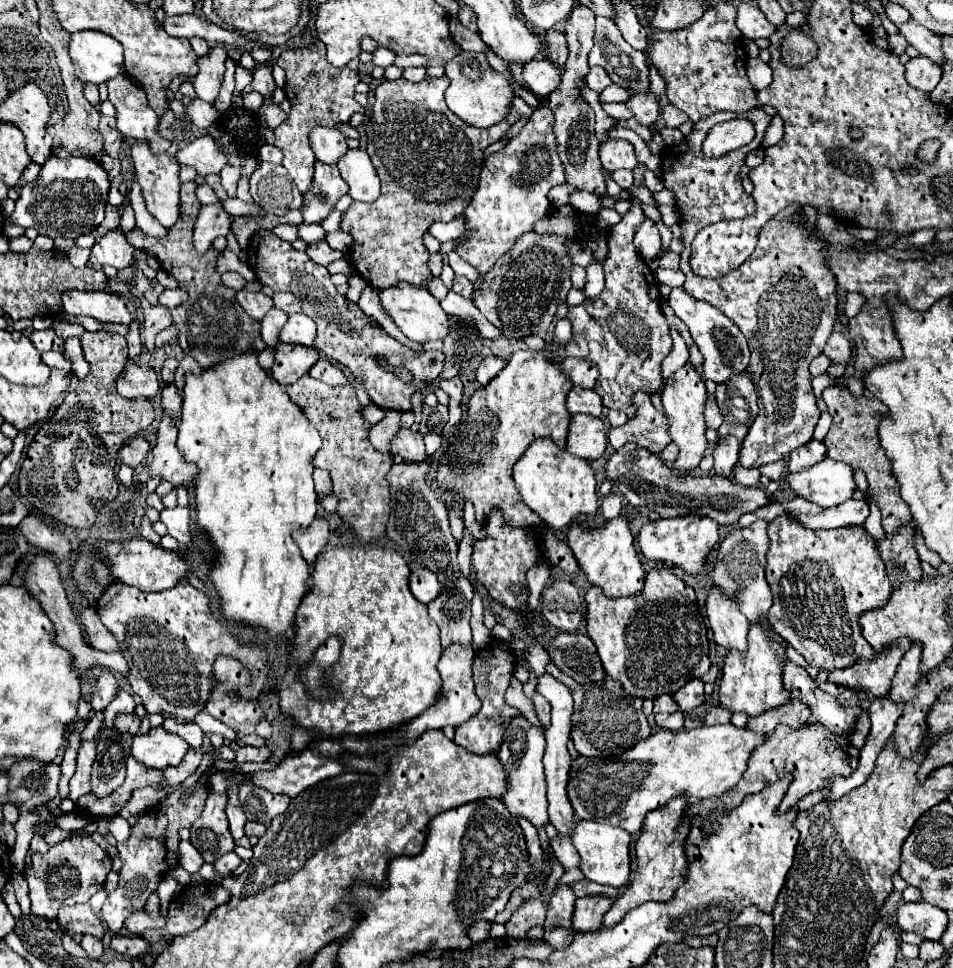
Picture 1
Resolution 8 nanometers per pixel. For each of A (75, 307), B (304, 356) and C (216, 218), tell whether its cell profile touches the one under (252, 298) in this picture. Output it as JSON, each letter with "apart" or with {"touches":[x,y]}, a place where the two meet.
{"A":"apart","B":"apart","C":"apart"}

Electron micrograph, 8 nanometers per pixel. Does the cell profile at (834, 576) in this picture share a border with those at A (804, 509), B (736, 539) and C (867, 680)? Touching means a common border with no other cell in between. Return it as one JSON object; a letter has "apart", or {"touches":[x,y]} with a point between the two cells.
{"A":{"touches":[810,528]},"B":{"touches":[764,572]},"C":{"touches":[854,663]}}

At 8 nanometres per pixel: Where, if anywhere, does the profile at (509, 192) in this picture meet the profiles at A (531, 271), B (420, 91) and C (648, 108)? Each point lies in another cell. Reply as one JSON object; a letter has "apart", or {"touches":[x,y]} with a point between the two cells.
{"A":{"touches":[496,261]},"B":{"touches":[475,189]},"C":"apart"}

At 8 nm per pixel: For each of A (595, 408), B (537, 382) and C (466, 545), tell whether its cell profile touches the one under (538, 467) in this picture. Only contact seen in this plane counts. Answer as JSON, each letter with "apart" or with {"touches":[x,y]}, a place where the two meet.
{"A":"apart","B":{"touches":[514,480]},"C":"apart"}

